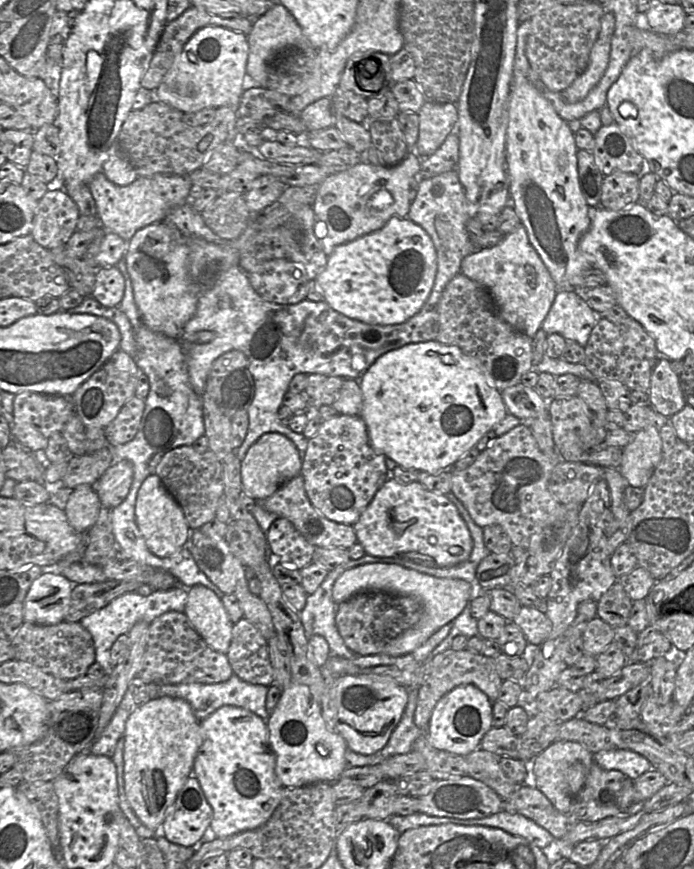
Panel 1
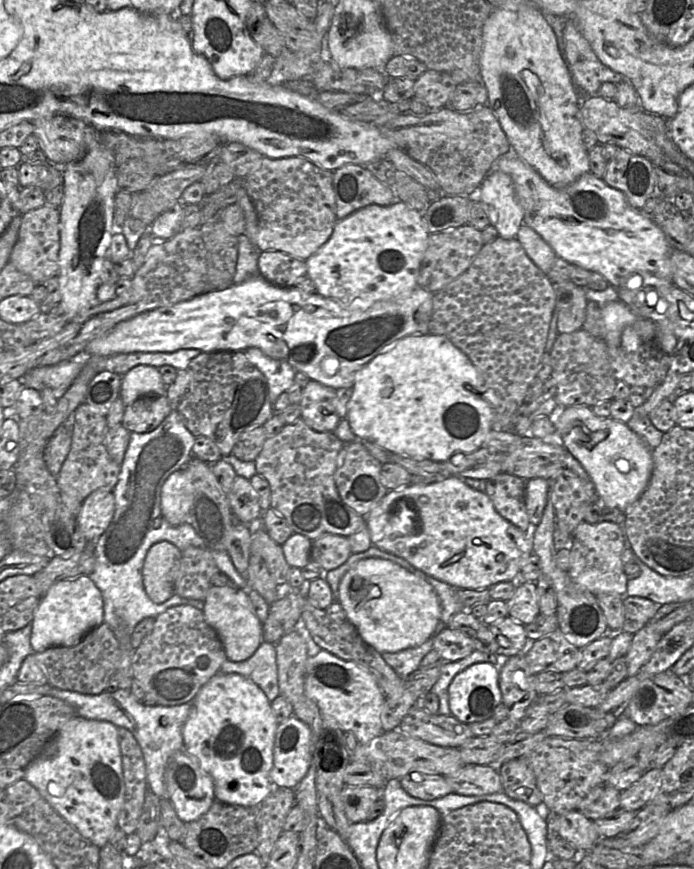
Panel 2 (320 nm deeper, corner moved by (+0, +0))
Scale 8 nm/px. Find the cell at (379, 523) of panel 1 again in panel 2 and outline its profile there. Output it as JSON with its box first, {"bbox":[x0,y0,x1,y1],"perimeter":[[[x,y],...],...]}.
{"bbox":[366,476,533,589],"perimeter":[[[456,476],[439,479],[429,485],[409,484],[402,488],[388,491],[377,506],[366,516],[366,526],[370,534],[372,546],[406,560],[416,569],[457,589],[489,589],[493,585],[504,581],[518,582],[522,566],[533,553],[530,532],[522,531],[503,518],[496,511],[492,501],[485,492],[469,487],[461,478]]]}

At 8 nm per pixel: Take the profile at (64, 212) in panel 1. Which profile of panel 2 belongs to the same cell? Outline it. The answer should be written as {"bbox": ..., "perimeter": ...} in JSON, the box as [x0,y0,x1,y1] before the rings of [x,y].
{"bbox":[9,204,59,285],"perimeter":[[[48,204],[22,214],[17,240],[12,249],[9,262],[19,271],[32,278],[38,285],[45,284],[46,281],[59,274],[59,221],[59,209]]]}

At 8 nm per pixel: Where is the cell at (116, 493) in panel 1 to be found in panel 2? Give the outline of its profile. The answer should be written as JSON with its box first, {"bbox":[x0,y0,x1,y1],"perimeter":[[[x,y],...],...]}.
{"bbox":[77,489,114,542],"perimeter":[[[98,489],[83,501],[77,521],[81,533],[88,542],[95,542],[107,530],[114,513],[113,491]]]}

